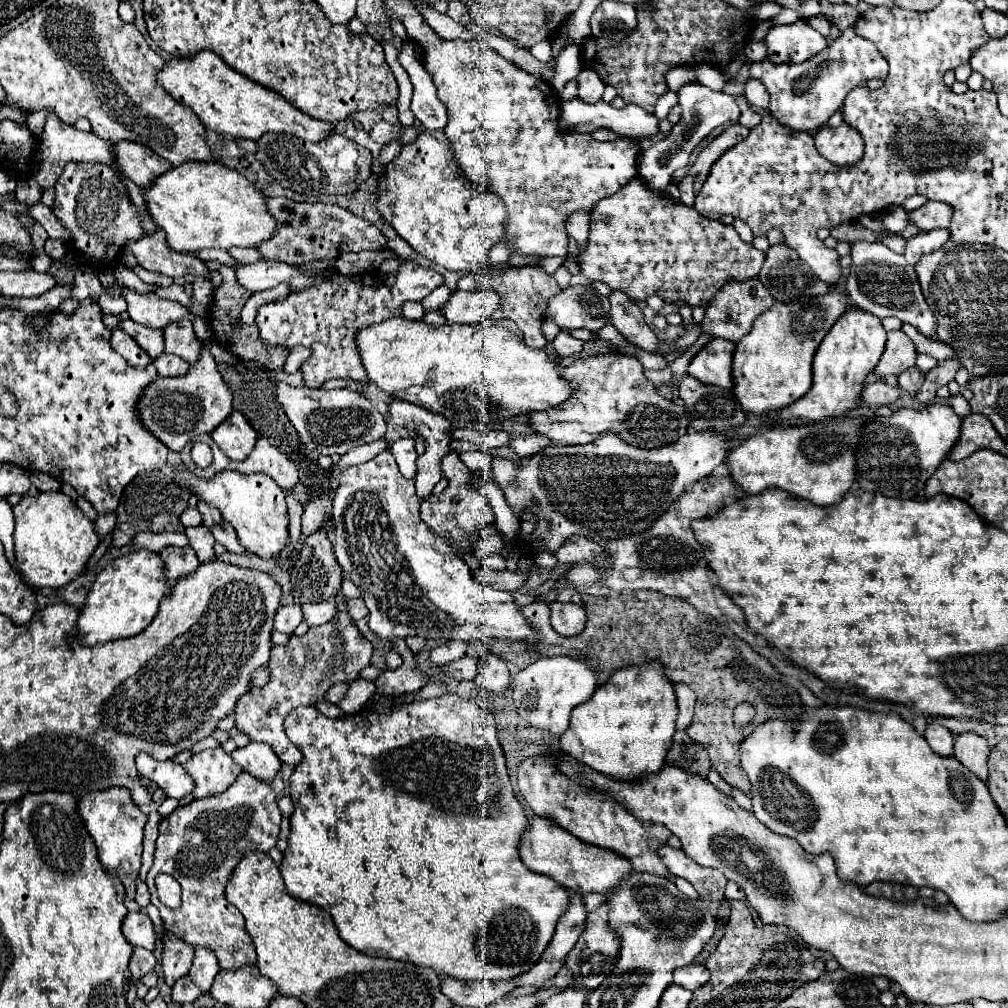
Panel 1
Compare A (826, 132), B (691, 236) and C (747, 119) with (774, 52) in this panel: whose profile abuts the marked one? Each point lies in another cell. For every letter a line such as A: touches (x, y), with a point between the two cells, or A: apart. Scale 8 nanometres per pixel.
A: apart
B: apart
C: apart

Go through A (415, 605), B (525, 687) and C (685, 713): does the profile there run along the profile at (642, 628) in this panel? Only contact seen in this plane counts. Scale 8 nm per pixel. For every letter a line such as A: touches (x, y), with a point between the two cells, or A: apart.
A: touches (530, 626)
B: touches (577, 656)
C: touches (695, 701)

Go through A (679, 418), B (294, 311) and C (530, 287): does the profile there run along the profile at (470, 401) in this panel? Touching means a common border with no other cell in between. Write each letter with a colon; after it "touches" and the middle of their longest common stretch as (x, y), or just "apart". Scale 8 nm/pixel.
A: touches (568, 382)
B: touches (357, 346)
C: touches (532, 348)

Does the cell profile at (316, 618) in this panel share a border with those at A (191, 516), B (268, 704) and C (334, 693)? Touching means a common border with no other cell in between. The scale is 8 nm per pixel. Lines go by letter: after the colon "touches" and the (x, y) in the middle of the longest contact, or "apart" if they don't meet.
A: apart
B: touches (331, 618)
C: apart

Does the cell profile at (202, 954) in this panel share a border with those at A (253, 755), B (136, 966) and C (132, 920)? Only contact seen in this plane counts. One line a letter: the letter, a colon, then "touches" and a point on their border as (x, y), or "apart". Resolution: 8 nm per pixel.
A: apart
B: apart
C: apart

